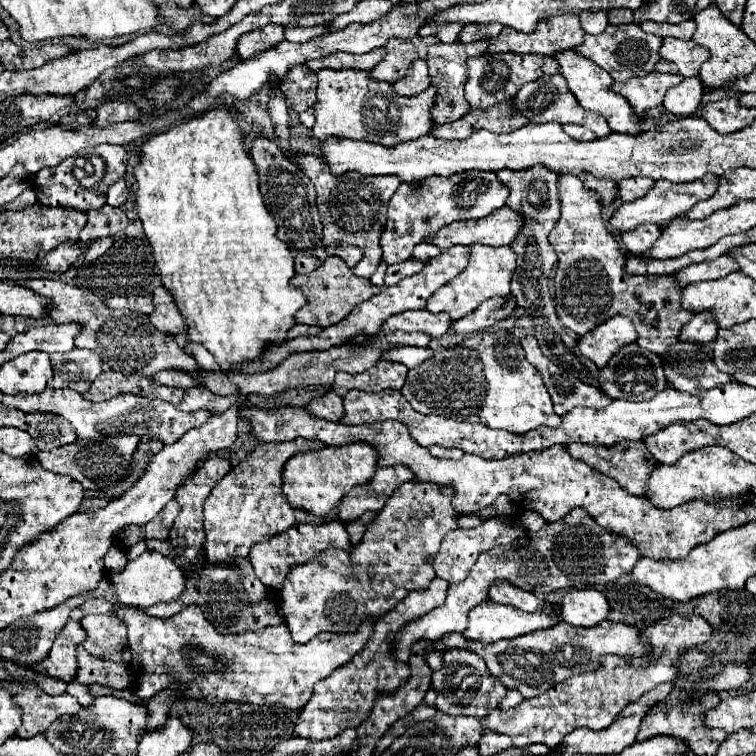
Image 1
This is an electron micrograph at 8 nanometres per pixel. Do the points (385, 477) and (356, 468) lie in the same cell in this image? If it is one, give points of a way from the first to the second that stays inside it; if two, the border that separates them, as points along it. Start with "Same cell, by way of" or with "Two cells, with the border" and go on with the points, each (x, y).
Two cells, with the border (341, 501), (355, 486), (366, 486), (366, 483), (370, 482), (370, 479), (373, 478), (373, 476), (375, 475), (375, 472), (377, 471), (378, 467)

